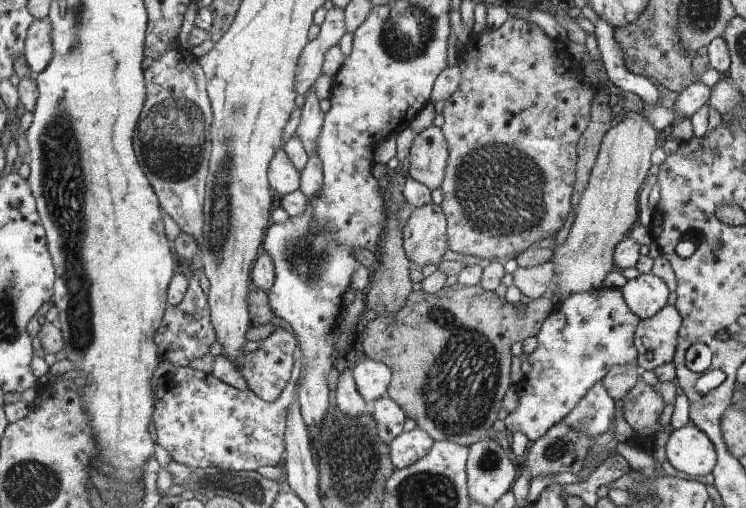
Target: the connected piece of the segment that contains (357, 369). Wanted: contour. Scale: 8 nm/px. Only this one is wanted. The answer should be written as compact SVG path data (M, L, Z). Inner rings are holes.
M365 359L364 362L357 362L352 367L352 371L357 389L361 392L365 402L374 402L380 396L387 394L391 381L391 370L387 364L374 359Z

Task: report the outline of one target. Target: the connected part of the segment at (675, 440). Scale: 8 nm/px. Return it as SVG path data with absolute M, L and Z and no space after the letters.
M691 423L670 435L666 458L676 470L688 476L704 476L717 464L713 441L705 431Z

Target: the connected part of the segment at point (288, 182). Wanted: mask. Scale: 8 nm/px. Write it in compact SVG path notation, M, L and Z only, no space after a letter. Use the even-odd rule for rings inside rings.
M284 149L273 157L268 177L276 193L284 196L301 188L301 172L294 166L293 160L286 156Z

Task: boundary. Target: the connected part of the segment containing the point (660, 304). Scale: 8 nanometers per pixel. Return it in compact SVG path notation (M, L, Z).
M652 273L628 279L620 289L629 309L641 319L653 317L668 304L668 286Z

